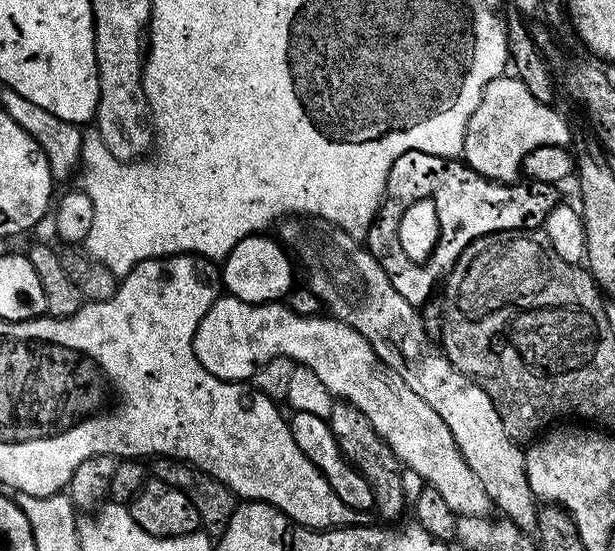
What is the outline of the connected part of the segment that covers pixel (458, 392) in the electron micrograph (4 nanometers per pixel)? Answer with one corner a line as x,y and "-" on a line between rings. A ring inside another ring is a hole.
287,218
278,225
278,239
293,253
294,259
307,271
306,287
314,294
318,303
326,309
334,319
342,324
353,326
366,338
373,346
373,350
379,356
385,366
389,366
413,390
413,394
421,394
423,401
437,414
441,414
443,421
449,426
453,434
455,444
459,447
459,453
463,460
473,470
477,482
485,490
485,494
491,499
492,505
496,509
500,508
502,515
506,519
515,523
521,531
528,534
535,531
535,514
537,511
537,501
533,490
529,486
529,478
525,470
525,452
516,441
511,439
511,435
505,430
501,414
493,406
489,394
481,390
467,376
462,376
454,366
447,361
446,356
438,347
431,345
431,340
427,337
427,332
423,329
423,324
419,321
417,308
405,300
393,288
393,282
385,270
373,258
373,254
361,246
360,241
354,236
345,234
336,224
331,224
327,220
318,218

